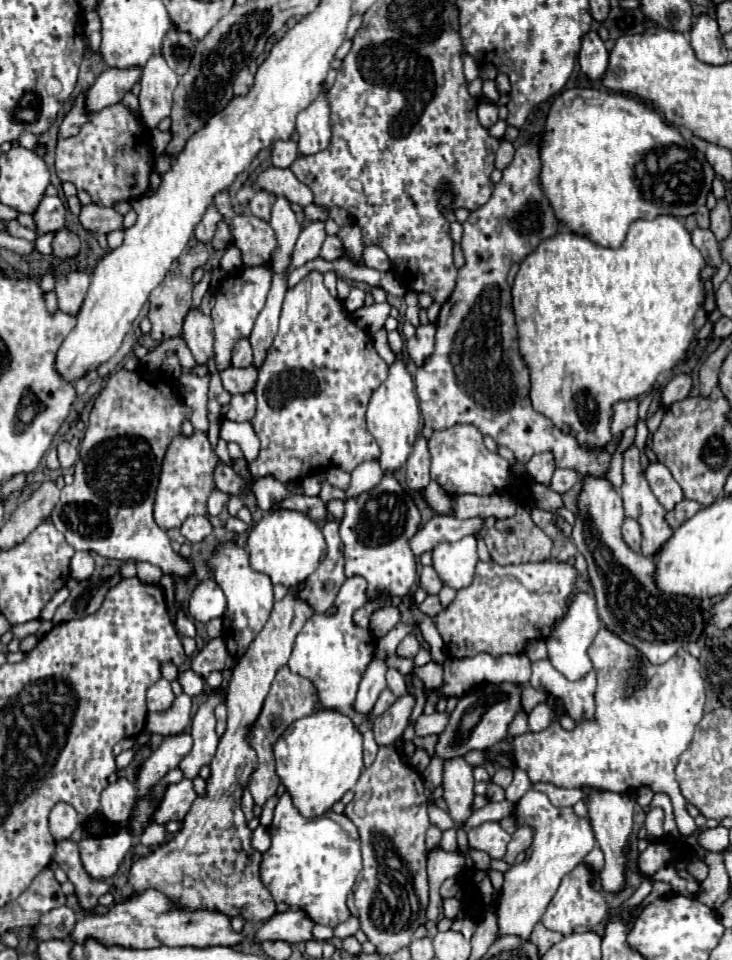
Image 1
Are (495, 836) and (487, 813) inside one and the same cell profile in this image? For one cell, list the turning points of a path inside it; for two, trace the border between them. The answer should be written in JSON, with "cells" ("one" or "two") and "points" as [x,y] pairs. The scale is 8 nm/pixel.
{"cells":"two","points":[[467,832],[471,831],[473,828],[479,827],[480,825],[482,825],[482,823],[487,823],[488,821],[500,822]]}

